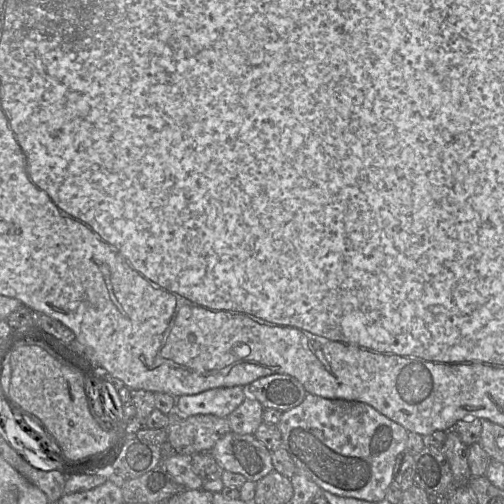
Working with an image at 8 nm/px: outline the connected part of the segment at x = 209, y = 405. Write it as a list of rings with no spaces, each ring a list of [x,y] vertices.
[[[243,386],[218,387],[177,397],[175,411],[181,415],[215,415],[226,418],[247,396]]]

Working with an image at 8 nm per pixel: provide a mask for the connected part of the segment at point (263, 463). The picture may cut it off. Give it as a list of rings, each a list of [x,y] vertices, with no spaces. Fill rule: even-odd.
[[[230,431],[216,442],[210,452],[224,470],[239,473],[255,483],[274,469],[271,452],[251,434]]]

